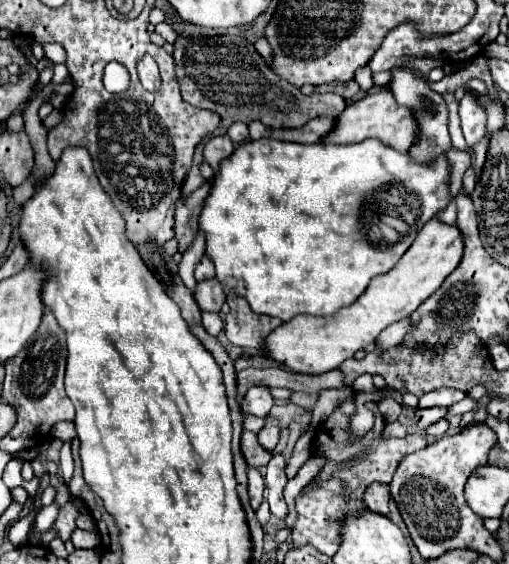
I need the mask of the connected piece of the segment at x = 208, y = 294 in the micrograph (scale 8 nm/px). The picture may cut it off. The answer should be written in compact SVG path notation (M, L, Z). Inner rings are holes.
M210 278L210 280L202 280L196 284L196 290L194 290L194 298L200 306L200 310L206 310L206 312L220 312L224 300L226 300L226 294L222 290L222 284L218 278Z

